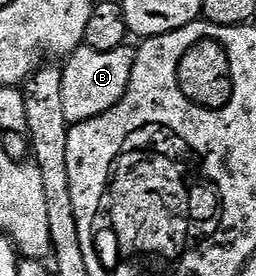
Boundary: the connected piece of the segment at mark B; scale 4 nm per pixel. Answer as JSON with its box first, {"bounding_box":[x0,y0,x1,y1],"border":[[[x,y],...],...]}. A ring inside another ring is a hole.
{"bounding_box":[62,45,135,125],"border":[[[82,45],[73,55],[67,56],[62,63],[62,113],[66,113],[66,121],[69,125],[90,121],[94,117],[114,109],[114,105],[118,105],[118,101],[122,101],[122,97],[130,85],[130,73],[134,69],[135,60],[135,50],[128,45],[109,51],[99,51]]]}

